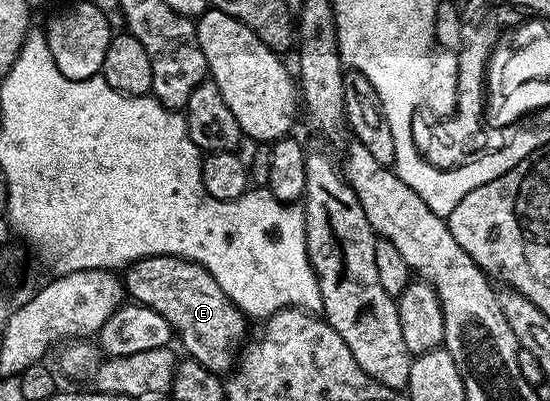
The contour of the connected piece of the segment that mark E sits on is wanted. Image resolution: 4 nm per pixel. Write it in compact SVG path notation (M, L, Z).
M142 257L125 270L124 289L137 304L152 307L168 319L173 336L182 340L193 360L212 371L229 370L235 364L247 340L248 318L205 267L184 257Z

